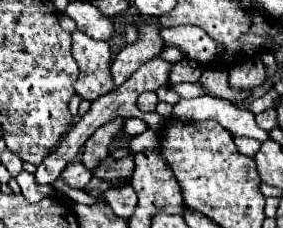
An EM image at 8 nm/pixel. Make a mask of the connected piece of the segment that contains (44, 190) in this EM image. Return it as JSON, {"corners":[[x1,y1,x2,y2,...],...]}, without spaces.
{"corners":[[28,172,18,174,16,180,18,180,20,188,22,188,22,196,24,196,28,202,38,202,38,200,42,200,42,198,54,194,54,186,50,186,50,184,38,184,38,182,34,180,34,176,28,174]]}

